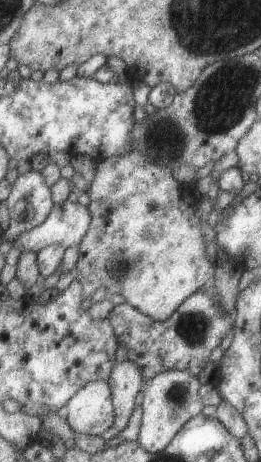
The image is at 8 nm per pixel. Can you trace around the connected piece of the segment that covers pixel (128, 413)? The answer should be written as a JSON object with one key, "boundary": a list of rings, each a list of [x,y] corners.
{"boundary":[[[133,361],[118,362],[113,369],[108,382],[112,388],[113,402],[116,406],[116,421],[114,426],[121,432],[129,425],[137,406],[137,396],[147,382],[141,372],[141,367]]]}

